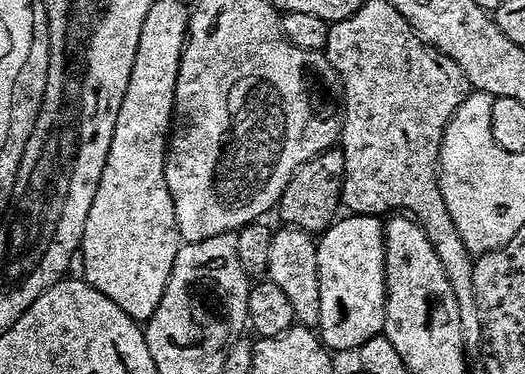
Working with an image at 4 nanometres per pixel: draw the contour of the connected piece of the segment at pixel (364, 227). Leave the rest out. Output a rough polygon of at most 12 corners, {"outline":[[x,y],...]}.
{"outline":[[385,224],[317,239],[319,338],[352,352],[385,325]]}

